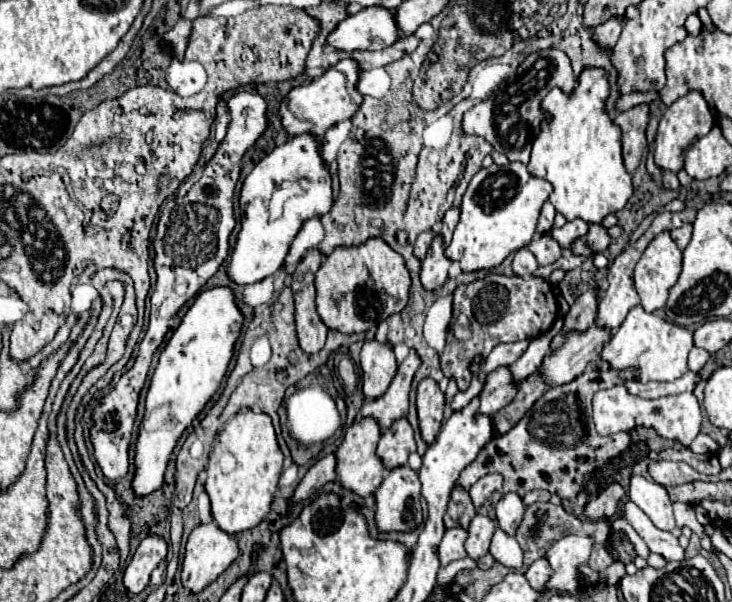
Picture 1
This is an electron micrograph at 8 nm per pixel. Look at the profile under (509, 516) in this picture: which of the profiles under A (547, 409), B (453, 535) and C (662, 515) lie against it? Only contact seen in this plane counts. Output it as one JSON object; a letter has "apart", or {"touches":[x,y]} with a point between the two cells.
{"A":{"touches":[514,492]},"B":"apart","C":"apart"}

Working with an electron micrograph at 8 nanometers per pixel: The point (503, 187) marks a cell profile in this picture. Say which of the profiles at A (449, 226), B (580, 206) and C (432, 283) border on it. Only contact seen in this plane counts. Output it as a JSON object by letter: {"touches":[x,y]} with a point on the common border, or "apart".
{"A":{"touches":[454,229]},"B":{"touches":[541,178]},"C":{"touches":[446,255]}}

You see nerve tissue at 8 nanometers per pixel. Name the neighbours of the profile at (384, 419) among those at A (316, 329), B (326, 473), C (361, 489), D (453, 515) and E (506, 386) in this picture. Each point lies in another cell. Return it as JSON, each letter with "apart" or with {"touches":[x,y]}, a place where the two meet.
{"A":"apart","B":"apart","C":{"touches":[374,418]},"D":"apart","E":"apart"}

